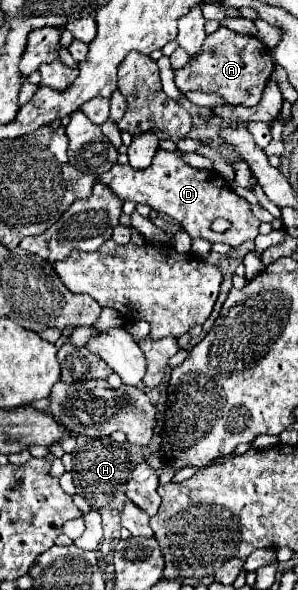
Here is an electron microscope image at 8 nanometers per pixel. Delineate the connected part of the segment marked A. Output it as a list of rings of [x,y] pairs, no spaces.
[[[225,26],[209,34],[193,62],[175,72],[175,84],[181,92],[215,92],[229,104],[257,106],[273,72],[269,48],[255,36],[237,34]]]

